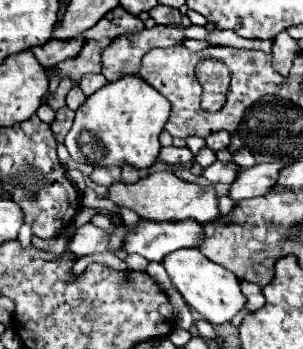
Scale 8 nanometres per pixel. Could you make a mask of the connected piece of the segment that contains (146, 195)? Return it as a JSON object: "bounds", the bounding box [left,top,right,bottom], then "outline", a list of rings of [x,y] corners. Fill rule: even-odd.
{"bounds":[109,171,219,223],"outline":[[[171,171],[151,173],[143,179],[139,179],[137,183],[133,183],[133,185],[113,183],[111,189],[109,189],[109,199],[117,205],[133,209],[143,219],[151,219],[151,215],[157,215],[155,221],[193,219],[193,221],[209,223],[209,221],[217,221],[217,217],[219,217],[219,199],[217,199],[213,183],[203,187],[203,185],[197,185],[197,183],[183,181]]]}

